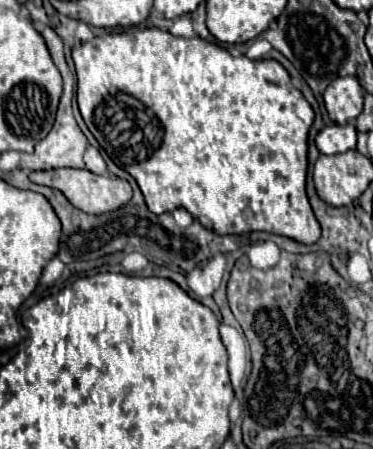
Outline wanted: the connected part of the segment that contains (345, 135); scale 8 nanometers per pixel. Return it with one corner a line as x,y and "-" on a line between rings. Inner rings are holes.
352,124
324,126
316,136
316,148
320,154
338,154
356,148
356,128

